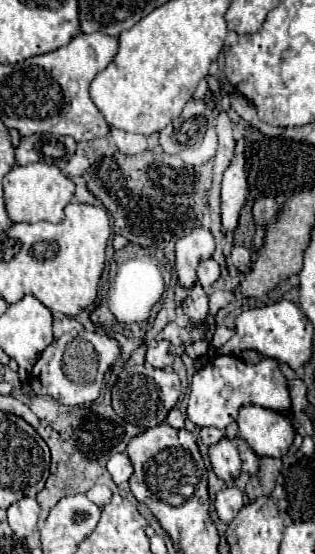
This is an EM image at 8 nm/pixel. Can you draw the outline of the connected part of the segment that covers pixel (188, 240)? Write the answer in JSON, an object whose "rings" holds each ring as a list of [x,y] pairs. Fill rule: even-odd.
{"rings":[[[197,227],[187,237],[177,241],[177,261],[175,269],[179,275],[179,283],[185,289],[191,289],[197,283],[197,265],[209,259],[215,251],[215,241],[209,229]]]}

